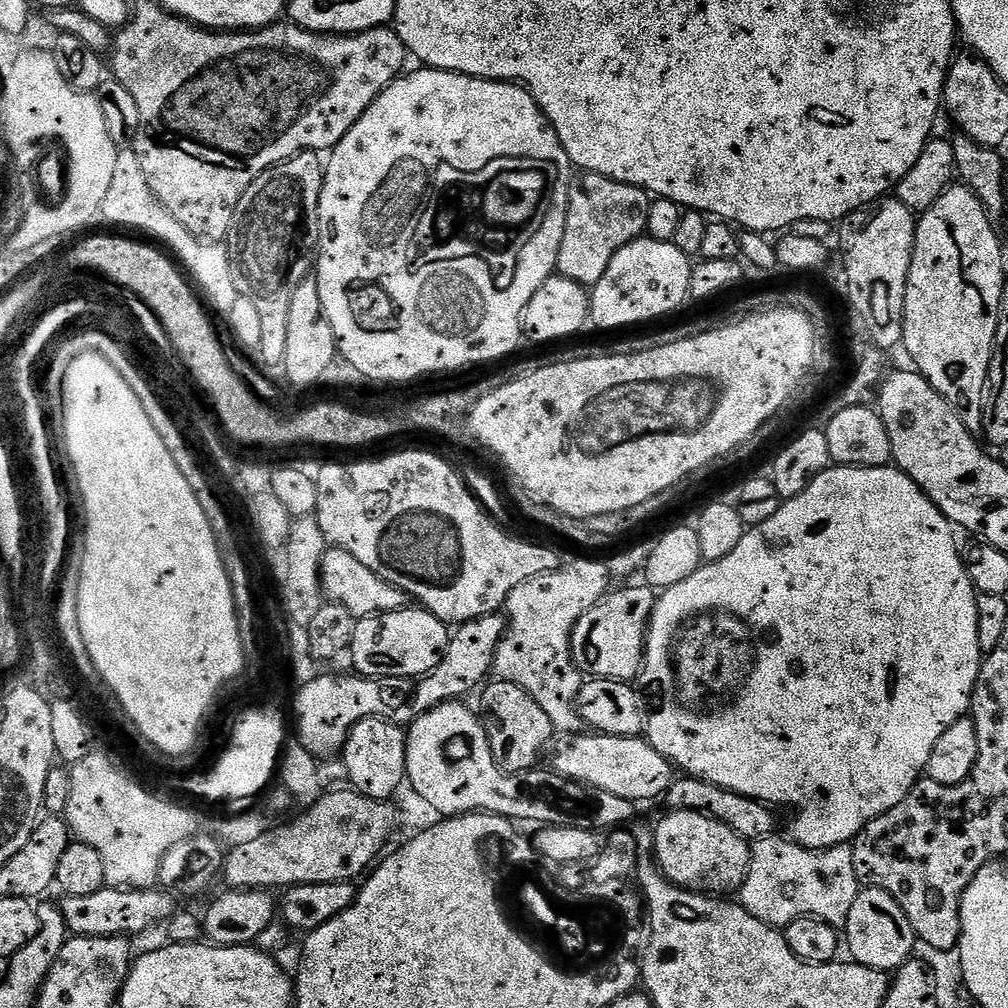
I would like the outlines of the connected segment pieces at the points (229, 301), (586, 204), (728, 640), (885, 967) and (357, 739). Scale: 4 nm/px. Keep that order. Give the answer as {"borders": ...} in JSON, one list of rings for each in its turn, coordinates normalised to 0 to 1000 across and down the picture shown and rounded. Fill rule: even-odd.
{"borders":[[[[120,149],[117,153],[117,165],[113,165],[113,178],[109,180],[109,188],[105,192],[105,200],[101,200],[99,214],[111,222],[124,222],[127,226],[140,226],[151,234],[156,234],[163,242],[168,242],[175,249],[174,257],[185,267],[186,273],[202,285],[201,293],[206,293],[205,301],[215,306],[219,312],[225,312],[236,295],[232,284],[232,272],[228,268],[228,256],[225,245],[218,240],[199,238],[188,232],[173,212],[169,212],[157,200],[157,196],[149,188],[145,177],[141,173],[141,165],[137,161],[134,150]]],[[[588,171],[576,176],[576,179],[574,176],[563,188],[563,215],[562,228],[558,232],[558,244],[554,248],[552,270],[561,274],[563,278],[586,284],[593,280],[593,276],[597,276],[597,272],[601,272],[601,264],[605,264],[605,256],[609,256],[609,252],[613,252],[617,244],[621,244],[626,238],[634,238],[640,233],[647,198],[644,191],[637,187],[629,186],[628,183],[618,183]]],[[[888,462],[880,464],[821,463],[819,467],[806,475],[804,482],[800,482],[800,486],[796,486],[796,490],[777,497],[772,510],[768,510],[768,514],[760,514],[760,518],[756,518],[752,523],[742,524],[736,538],[732,538],[732,542],[728,542],[728,546],[724,546],[724,550],[720,550],[720,554],[699,559],[691,567],[685,569],[685,573],[681,573],[681,577],[673,577],[673,581],[665,581],[652,590],[651,600],[647,606],[647,615],[643,618],[643,632],[639,634],[639,662],[635,664],[633,672],[634,678],[640,679],[637,687],[641,691],[642,701],[645,703],[645,709],[641,714],[643,737],[647,738],[649,744],[653,744],[653,748],[661,751],[663,757],[674,763],[676,767],[690,770],[694,774],[704,776],[708,780],[716,780],[720,784],[731,786],[740,792],[755,794],[757,798],[763,800],[779,798],[782,802],[791,802],[794,807],[791,808],[790,814],[786,817],[784,829],[797,841],[819,843],[820,841],[844,838],[859,818],[867,815],[875,808],[887,804],[887,800],[891,800],[891,796],[895,796],[895,792],[899,792],[899,788],[903,788],[905,781],[918,769],[923,756],[923,748],[927,748],[927,739],[931,737],[931,732],[935,732],[935,728],[938,724],[942,724],[942,720],[946,720],[946,716],[957,713],[964,701],[964,689],[967,678],[970,677],[974,658],[974,648],[970,641],[970,601],[968,600],[970,588],[968,582],[964,580],[964,574],[960,571],[960,561],[954,551],[954,544],[952,548],[951,542],[948,541],[947,530],[949,531],[945,521],[941,520],[938,513],[933,509],[931,502],[927,502],[923,493],[892,464]]],[[[854,880],[847,899],[843,899],[843,911],[835,918],[839,930],[839,944],[846,953],[855,958],[863,958],[872,964],[888,965],[901,952],[906,951],[908,940],[911,940],[909,924],[899,911],[899,903],[882,885],[874,881]],[[838,925],[838,926],[837,926]],[[841,928],[841,933],[840,929]]],[[[368,710],[351,724],[347,724],[345,735],[341,737],[339,755],[343,760],[344,777],[360,790],[369,794],[388,795],[395,780],[403,772],[403,736],[402,723],[395,718],[388,718],[377,710]]]]}

